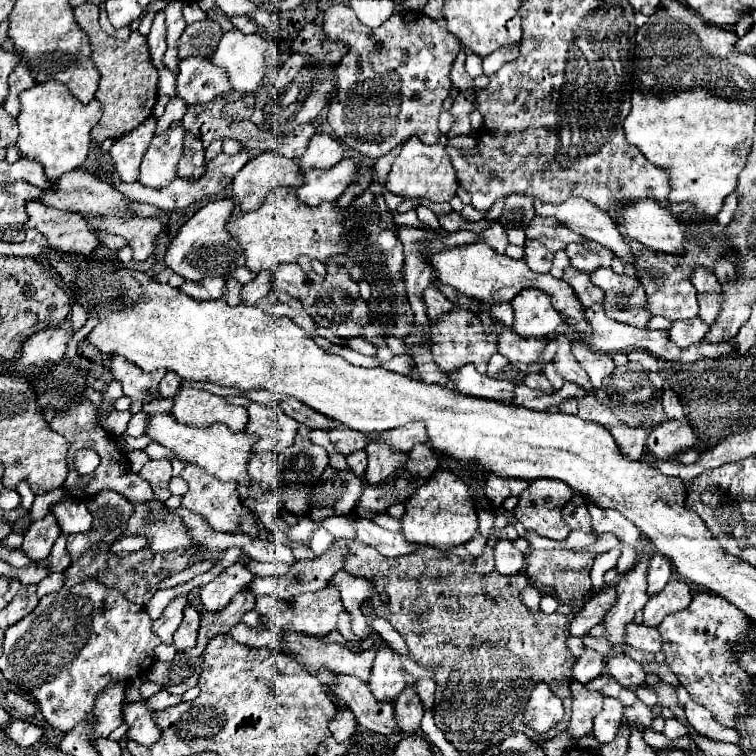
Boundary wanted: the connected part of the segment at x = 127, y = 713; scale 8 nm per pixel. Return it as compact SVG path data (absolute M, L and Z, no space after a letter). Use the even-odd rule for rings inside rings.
M145 700L125 704L123 718L125 718L125 724L129 726L129 732L127 732L129 740L151 746L161 736L161 730L155 726L153 714L151 714L151 710L147 710Z

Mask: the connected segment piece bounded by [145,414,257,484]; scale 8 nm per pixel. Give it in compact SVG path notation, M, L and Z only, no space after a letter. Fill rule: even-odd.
M151 414L145 434L153 442L169 448L177 460L201 466L205 472L219 478L221 482L233 480L237 484L249 484L249 476L247 476L245 466L249 460L249 450L257 438L253 438L247 432L231 432L229 426L225 426L225 424L197 428L197 426L177 422L171 414Z

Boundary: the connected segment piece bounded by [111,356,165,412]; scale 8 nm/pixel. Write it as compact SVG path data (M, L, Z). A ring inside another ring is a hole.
M111 358L111 374L115 380L121 382L123 386L123 394L133 398L131 404L131 412L139 412L141 410L141 398L147 390L157 390L157 384L161 382L161 378L165 376L165 370L155 370L155 372L143 372L137 370L137 366L133 366L131 362L125 362L125 358Z

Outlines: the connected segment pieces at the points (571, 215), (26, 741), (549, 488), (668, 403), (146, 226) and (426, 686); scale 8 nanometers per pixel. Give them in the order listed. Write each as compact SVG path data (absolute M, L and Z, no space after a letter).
M569 198L561 204L545 204L545 202L537 200L533 206L535 206L537 216L553 216L561 224L583 234L587 240L607 246L625 264L633 262L631 248L629 248L627 240L621 238L617 224L611 220L609 214L597 210L597 206L593 206L589 200Z
M13 720L11 724L5 726L5 734L9 740L13 740L17 746L21 748L29 748L33 746L35 742L41 740L41 734L43 730L27 720Z
M537 479L522 492L519 503L513 510L513 516L525 526L525 530L533 530L539 536L547 536L553 540L565 540L569 536L569 528L561 522L561 506L573 496L573 490L563 482L551 479Z
M665 390L663 392L663 410L669 418L681 418L683 416L683 406L681 406L681 400L679 396L673 392L673 390Z
M81 214L91 230L103 230L109 234L117 234L127 240L127 246L133 250L133 260L143 262L153 254L153 242L157 234L163 230L161 218L119 218L119 216L91 216Z
M421 678L415 682L415 692L419 694L425 708L433 706L433 694L435 694L435 680L433 678Z

